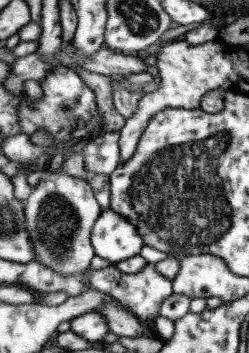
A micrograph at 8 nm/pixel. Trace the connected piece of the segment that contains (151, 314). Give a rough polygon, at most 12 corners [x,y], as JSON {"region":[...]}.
{"region":[[114,263],[88,267],[92,288],[130,308],[154,335],[171,280],[153,264],[122,274]]}

